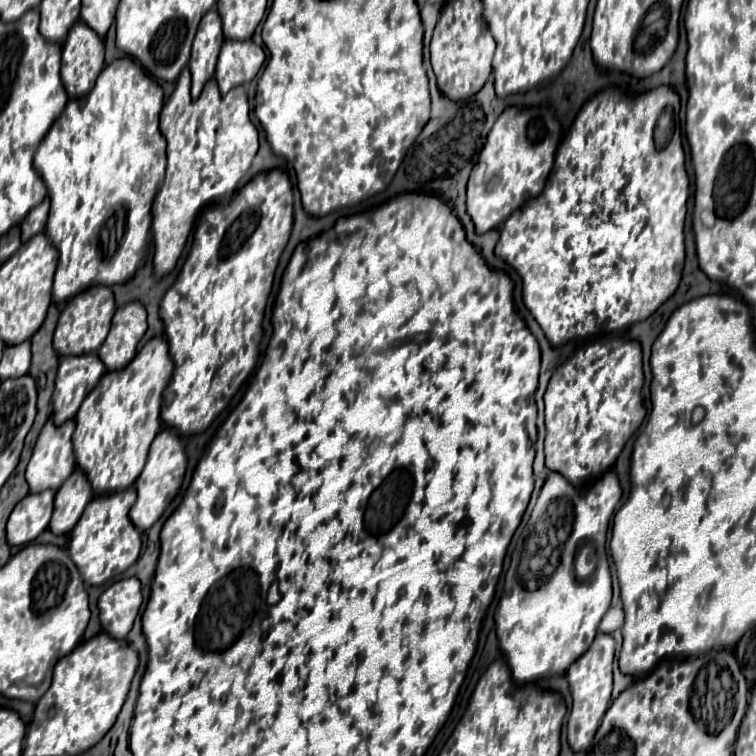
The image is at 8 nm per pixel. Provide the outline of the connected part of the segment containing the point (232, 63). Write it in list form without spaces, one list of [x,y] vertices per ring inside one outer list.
[[[226,40],[216,64],[216,82],[220,92],[226,94],[230,88],[250,82],[262,68],[264,60],[264,50],[252,40]]]

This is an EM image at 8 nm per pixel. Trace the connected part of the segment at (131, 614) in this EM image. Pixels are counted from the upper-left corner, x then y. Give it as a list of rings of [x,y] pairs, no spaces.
[[[136,576],[114,582],[108,590],[98,598],[100,608],[100,624],[106,634],[112,638],[126,638],[130,632],[134,618],[142,606],[140,580]]]

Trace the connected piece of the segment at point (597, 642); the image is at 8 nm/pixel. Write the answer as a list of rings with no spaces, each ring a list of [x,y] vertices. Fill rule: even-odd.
[[[598,632],[592,646],[578,660],[574,660],[566,672],[572,690],[572,710],[568,718],[568,744],[572,746],[574,752],[586,750],[592,744],[600,720],[610,706],[612,660],[614,660],[614,638],[610,634]]]

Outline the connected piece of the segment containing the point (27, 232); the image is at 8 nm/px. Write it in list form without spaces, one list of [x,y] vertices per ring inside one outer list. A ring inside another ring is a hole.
[[[44,198],[38,206],[34,206],[34,208],[28,212],[28,216],[24,218],[24,222],[20,224],[24,242],[26,242],[28,238],[32,238],[34,234],[44,232],[46,218],[48,218],[48,208],[50,208],[50,198]]]

